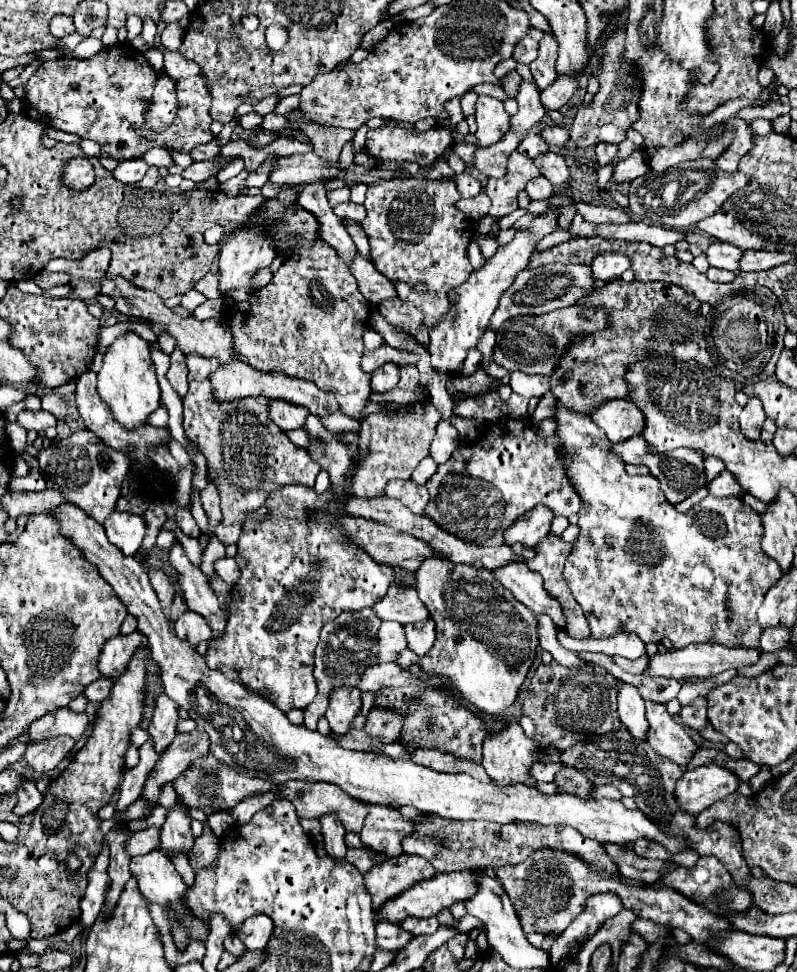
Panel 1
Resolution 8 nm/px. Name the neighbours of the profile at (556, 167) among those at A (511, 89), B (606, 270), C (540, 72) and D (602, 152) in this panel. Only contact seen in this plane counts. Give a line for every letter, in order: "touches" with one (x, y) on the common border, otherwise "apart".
A: apart
B: apart
C: apart
D: apart

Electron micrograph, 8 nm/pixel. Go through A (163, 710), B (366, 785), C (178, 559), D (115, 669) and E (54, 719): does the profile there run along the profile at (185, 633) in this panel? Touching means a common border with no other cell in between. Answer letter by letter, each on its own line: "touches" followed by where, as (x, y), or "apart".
A: apart
B: touches (181, 639)
C: touches (204, 618)
D: apart
E: apart

